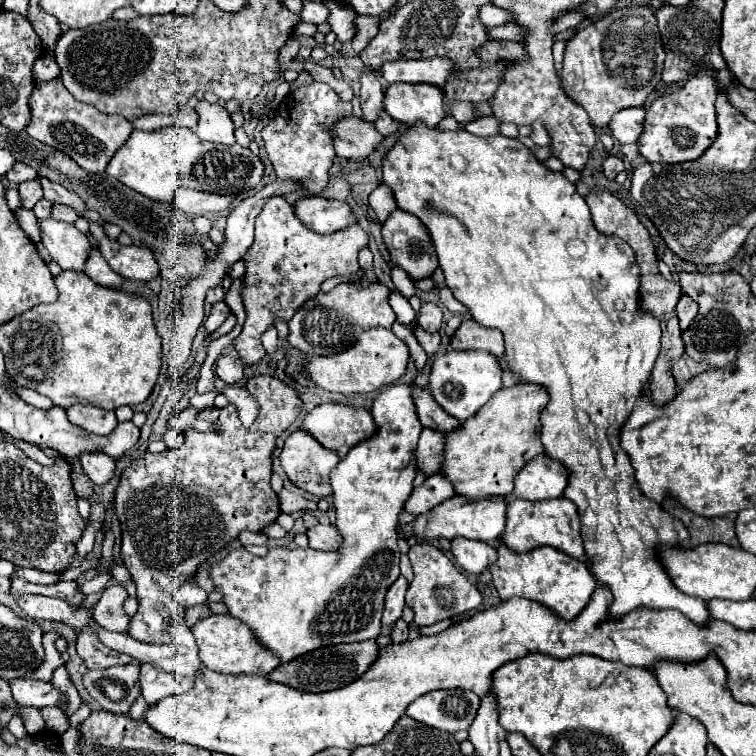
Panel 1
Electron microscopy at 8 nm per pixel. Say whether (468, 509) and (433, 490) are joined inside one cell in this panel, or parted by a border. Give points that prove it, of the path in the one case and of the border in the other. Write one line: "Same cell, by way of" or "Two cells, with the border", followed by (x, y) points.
Two cells, with the border (416, 517), (419, 516), (419, 514), (429, 512), (431, 508), (439, 506), (441, 502), (449, 500), (449, 498), (452, 498), (456, 494)

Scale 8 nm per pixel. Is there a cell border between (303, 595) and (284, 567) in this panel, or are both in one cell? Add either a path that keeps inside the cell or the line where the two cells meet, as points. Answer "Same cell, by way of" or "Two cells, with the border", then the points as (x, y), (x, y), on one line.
Same cell, by way of (295, 580)

